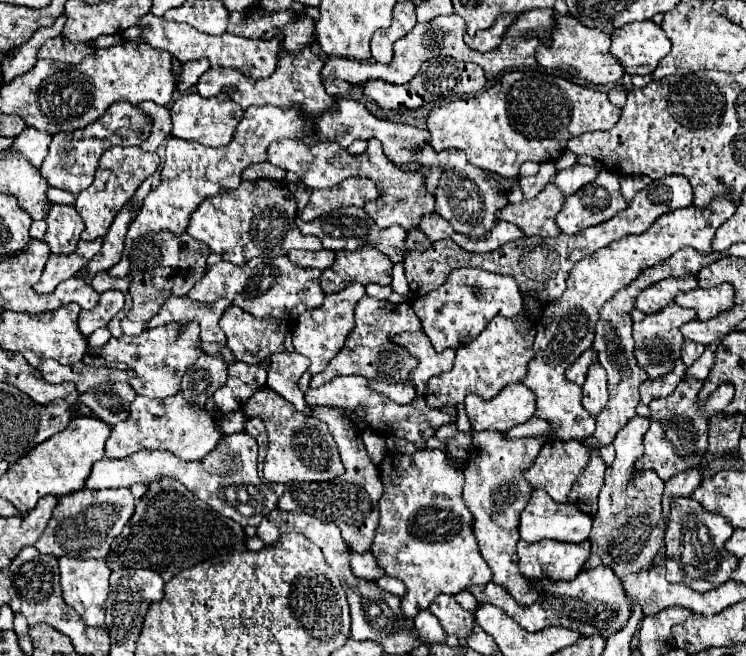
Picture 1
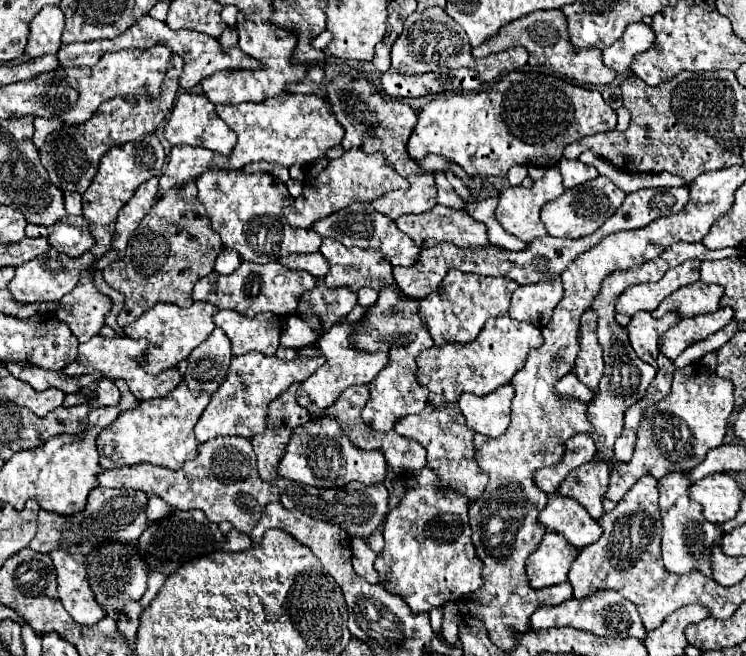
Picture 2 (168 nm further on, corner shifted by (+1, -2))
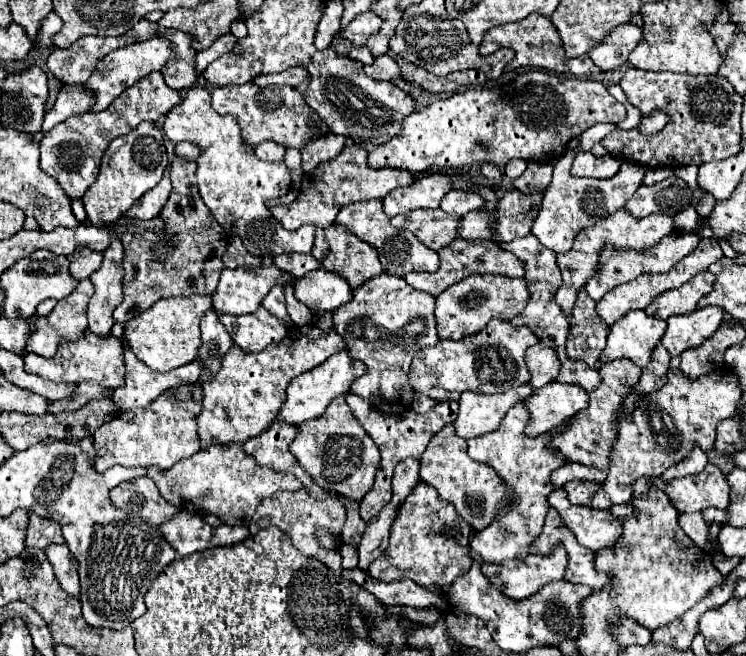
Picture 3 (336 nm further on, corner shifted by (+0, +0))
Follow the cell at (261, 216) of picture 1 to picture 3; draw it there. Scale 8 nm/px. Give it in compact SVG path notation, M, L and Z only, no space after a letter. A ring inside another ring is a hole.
M193 86L185 92L181 104L177 104L167 116L165 116L165 124L163 124L165 134L169 136L171 142L181 142L181 140L189 140L195 142L197 146L201 146L201 156L197 160L197 184L199 184L199 194L203 198L203 202L209 206L211 214L215 216L215 220L225 228L227 236L241 236L243 246L247 248L249 254L261 258L263 266L269 266L273 262L273 256L277 254L287 254L287 252L311 252L311 246L314 244L316 227L305 225L298 230L285 230L281 226L279 220L275 220L271 216L271 210L267 206L269 200L277 200L281 196L285 196L291 188L291 176L289 170L283 162L261 162L255 158L253 150L249 150L243 140L241 140L241 132L239 132L239 124L233 116L221 116L217 112L213 112L211 108L211 92L203 86Z

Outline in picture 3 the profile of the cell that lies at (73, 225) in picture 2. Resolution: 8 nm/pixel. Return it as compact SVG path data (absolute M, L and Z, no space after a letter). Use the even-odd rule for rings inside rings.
M77 248L77 252L73 252L73 256L69 256L69 262L71 262L69 270L73 272L73 276L77 280L83 280L99 268L101 260L103 260L101 252L89 252L87 248Z

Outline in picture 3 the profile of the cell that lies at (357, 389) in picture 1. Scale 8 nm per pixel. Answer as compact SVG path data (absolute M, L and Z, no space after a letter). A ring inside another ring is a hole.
M445 424L445 428L441 428L441 432L431 438L431 444L435 444L435 448L427 448L421 456L421 480L435 486L441 500L455 504L457 512L475 530L485 528L485 524L491 524L497 510L505 504L509 496L509 490L503 480L489 464L481 464L469 458L467 442L455 434L455 424Z

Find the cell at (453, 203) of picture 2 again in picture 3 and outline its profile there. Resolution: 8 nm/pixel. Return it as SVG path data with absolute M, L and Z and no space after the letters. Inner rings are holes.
M453 190L453 192L447 192L441 200L441 210L445 210L447 214L461 214L465 216L467 212L471 210L477 210L483 206L483 200L473 194L473 192L465 192L465 190Z

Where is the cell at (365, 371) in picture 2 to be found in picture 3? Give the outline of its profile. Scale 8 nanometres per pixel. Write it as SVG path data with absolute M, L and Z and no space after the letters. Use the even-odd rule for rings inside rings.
M343 350L343 352L337 352L333 354L329 360L325 360L325 364L313 368L311 372L303 374L303 376L297 376L289 388L287 388L287 400L285 404L281 406L281 420L285 420L287 424L301 424L305 420L311 420L311 418L319 418L327 406L331 404L333 398L337 396L343 396L349 392L351 384L355 378L363 376L367 372L367 366L361 362L361 360L353 360L349 358L349 352Z

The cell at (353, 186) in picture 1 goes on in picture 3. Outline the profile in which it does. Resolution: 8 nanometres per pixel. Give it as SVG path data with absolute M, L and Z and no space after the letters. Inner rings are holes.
M349 144L343 148L343 152L319 164L313 172L303 176L303 184L299 190L299 196L291 204L277 204L271 208L271 214L283 224L285 230L297 230L305 224L313 224L319 228L329 228L337 216L337 212L353 202L365 202L371 198L383 198L393 188L409 186L413 184L415 176L411 172L399 170L399 168L369 168L367 164L367 150L363 146Z

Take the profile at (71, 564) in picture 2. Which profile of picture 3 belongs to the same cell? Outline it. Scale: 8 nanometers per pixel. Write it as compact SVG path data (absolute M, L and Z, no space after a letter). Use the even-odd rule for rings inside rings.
M53 544L53 546L47 546L45 548L45 554L55 570L55 576L61 584L61 588L65 592L69 592L69 596L73 598L79 598L79 564L77 564L77 558L69 552L69 548L63 544Z

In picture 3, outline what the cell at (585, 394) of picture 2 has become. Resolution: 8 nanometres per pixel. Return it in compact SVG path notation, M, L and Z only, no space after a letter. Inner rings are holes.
M549 382L539 392L529 396L525 404L531 412L531 420L525 428L525 434L539 436L573 418L579 410L587 408L589 394L583 388L577 388L577 384Z

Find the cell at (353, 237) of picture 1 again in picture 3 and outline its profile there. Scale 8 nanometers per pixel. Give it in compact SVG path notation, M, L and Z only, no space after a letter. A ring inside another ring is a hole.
M381 200L357 202L357 204L349 204L349 206L341 208L337 218L335 218L335 224L343 224L357 238L361 238L363 242L375 246L381 252L381 264L383 264L387 274L405 276L407 272L421 272L421 270L435 272L439 268L439 256L437 256L435 250L425 248L411 232L407 232L403 228L393 228L389 224L389 218L381 210Z

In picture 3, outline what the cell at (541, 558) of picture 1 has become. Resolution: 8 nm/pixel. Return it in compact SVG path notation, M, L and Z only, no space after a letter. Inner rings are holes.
M563 544L553 546L553 554L529 554L525 560L505 560L505 564L485 564L483 572L489 582L509 598L523 600L533 596L551 580L561 580L567 568L567 552Z

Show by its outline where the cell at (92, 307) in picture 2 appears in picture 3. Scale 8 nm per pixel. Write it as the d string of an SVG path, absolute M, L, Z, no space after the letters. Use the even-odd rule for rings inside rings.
M85 278L67 298L57 302L49 316L29 318L29 322L35 324L35 330L29 336L29 344L25 346L25 350L49 358L57 352L59 340L79 340L89 326L87 304L91 296L93 284L89 278Z

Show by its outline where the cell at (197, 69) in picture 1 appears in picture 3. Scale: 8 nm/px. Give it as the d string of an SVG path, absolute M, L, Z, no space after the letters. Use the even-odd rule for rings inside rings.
M149 74L145 80L133 84L133 88L127 88L121 96L117 96L107 110L73 116L47 132L41 140L41 170L53 176L69 198L83 198L85 190L99 174L99 164L109 142L121 134L129 134L145 120L155 122L179 102L179 94L165 84L161 74Z

